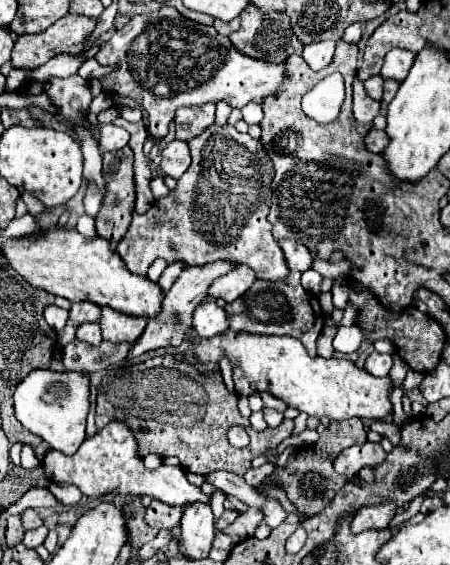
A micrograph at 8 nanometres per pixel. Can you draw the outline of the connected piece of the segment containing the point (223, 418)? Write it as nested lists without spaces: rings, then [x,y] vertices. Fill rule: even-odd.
[[[172,355],[164,357],[154,357],[144,363],[134,363],[134,361],[120,361],[104,371],[102,383],[98,387],[98,407],[96,407],[96,425],[102,429],[108,421],[112,419],[122,419],[126,421],[132,431],[136,433],[136,439],[140,441],[140,455],[148,453],[158,453],[160,457],[176,455],[180,459],[180,465],[186,471],[206,475],[210,471],[232,471],[236,475],[244,475],[246,469],[250,469],[250,463],[254,457],[264,455],[270,449],[276,449],[286,437],[290,437],[294,423],[290,419],[284,419],[278,427],[274,429],[264,429],[262,433],[254,431],[244,419],[236,407],[238,395],[228,393],[222,375],[220,373],[200,373],[194,365],[190,363],[178,363]],[[234,425],[242,425],[248,435],[250,435],[250,445],[246,449],[236,449],[228,441],[228,431]]]

